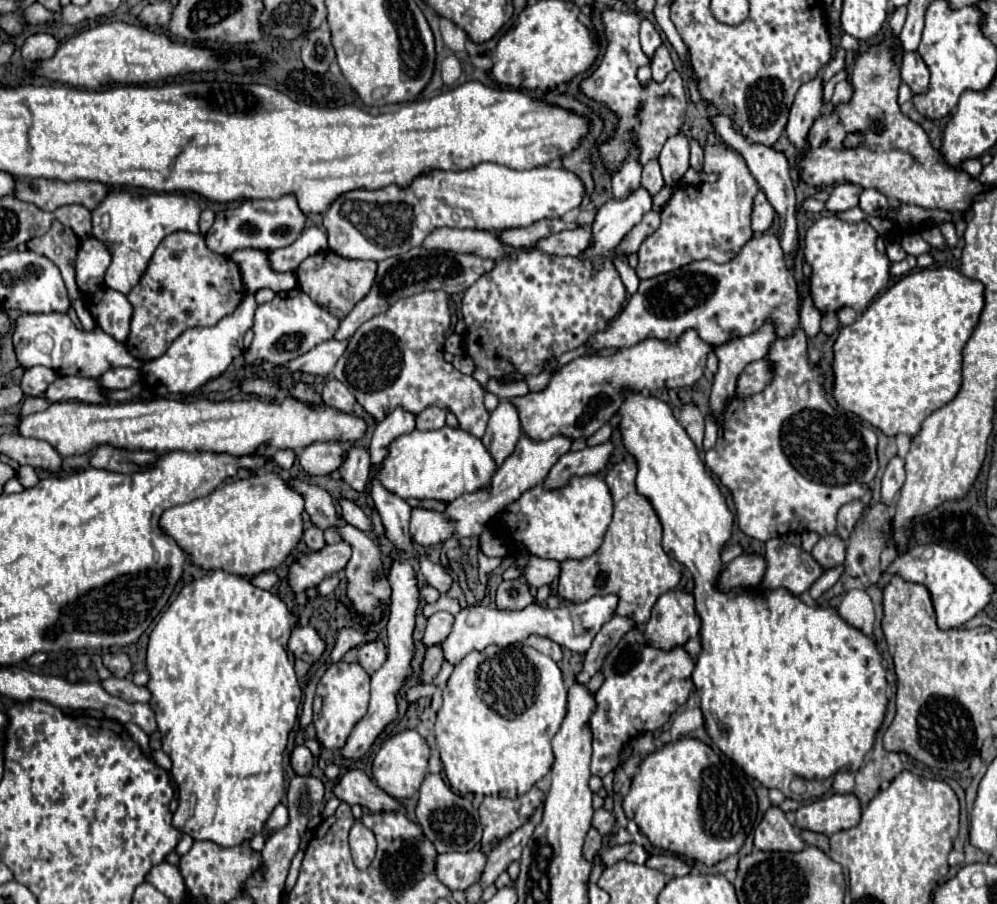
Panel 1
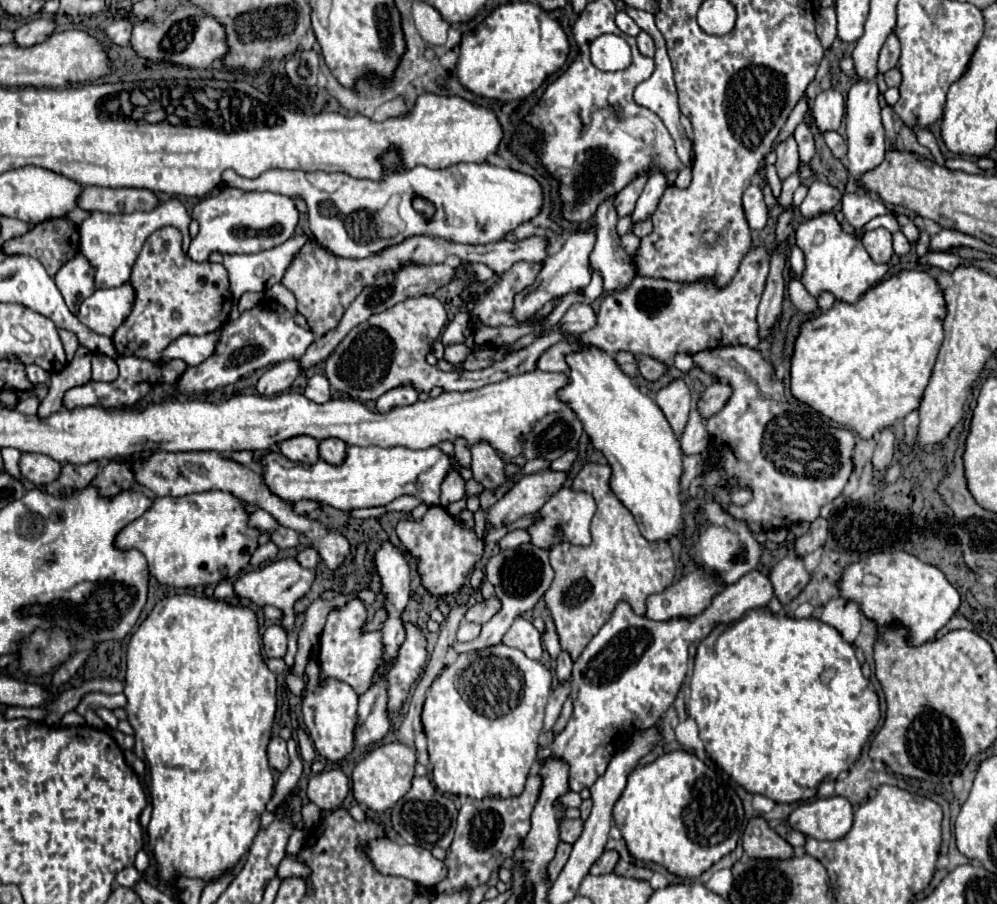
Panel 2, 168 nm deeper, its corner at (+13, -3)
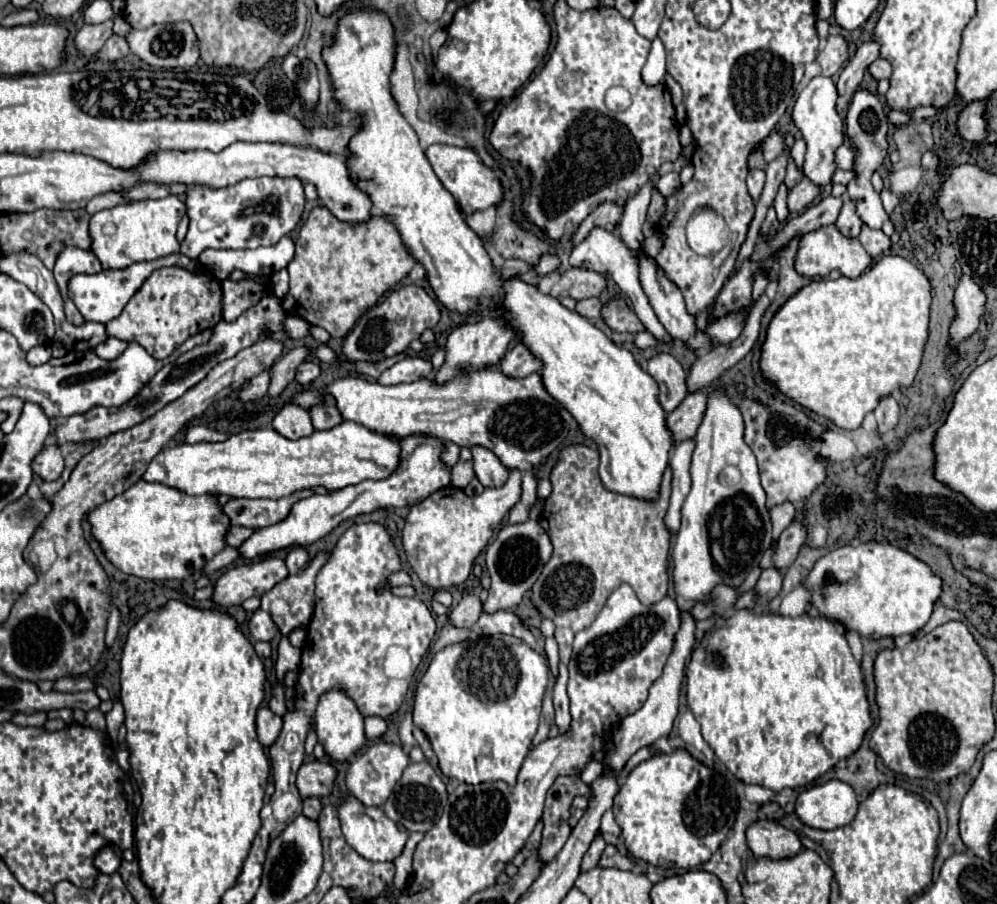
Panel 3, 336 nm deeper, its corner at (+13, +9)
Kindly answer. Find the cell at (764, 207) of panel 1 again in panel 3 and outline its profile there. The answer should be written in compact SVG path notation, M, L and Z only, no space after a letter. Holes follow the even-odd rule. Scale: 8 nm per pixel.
M750 170L748 178L746 178L746 186L748 186L748 194L754 198L754 202L758 202L760 194L764 190L764 182L766 182L764 170Z

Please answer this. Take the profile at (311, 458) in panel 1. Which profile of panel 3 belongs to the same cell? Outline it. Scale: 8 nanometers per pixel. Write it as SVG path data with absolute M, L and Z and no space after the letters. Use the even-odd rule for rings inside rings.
M292 402L282 406L282 410L274 416L272 426L278 434L282 434L284 438L290 438L290 440L298 440L298 438L310 436L314 432L310 414L304 408L296 408L296 404L292 404Z

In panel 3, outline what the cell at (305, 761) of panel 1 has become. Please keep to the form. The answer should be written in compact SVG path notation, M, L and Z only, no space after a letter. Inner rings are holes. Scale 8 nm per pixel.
M260 708L256 716L256 732L258 732L260 744L270 748L282 732L282 718L276 716L270 708Z

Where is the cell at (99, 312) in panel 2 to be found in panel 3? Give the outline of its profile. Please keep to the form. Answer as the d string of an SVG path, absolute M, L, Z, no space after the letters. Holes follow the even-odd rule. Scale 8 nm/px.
M170 254L166 258L158 258L152 262L136 262L128 268L122 270L102 270L98 274L92 276L74 276L68 284L68 294L74 300L74 304L78 306L80 314L84 316L84 320L92 320L92 322L110 322L116 316L122 314L124 306L128 304L128 300L138 292L138 288L144 284L144 280L162 266L182 266L182 268L200 268L200 264L196 260L188 260L184 254Z

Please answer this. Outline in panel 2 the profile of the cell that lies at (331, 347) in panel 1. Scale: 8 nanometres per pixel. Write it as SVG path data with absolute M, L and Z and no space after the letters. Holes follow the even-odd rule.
M284 360L276 366L272 366L270 370L266 370L258 384L256 384L256 390L260 396L274 396L274 394L282 394L286 392L292 382L302 374L300 370L300 362L298 360Z

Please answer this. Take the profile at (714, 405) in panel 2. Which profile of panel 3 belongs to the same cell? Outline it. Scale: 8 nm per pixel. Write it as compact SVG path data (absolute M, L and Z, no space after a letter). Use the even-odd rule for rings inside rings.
M704 390L690 392L684 398L684 404L680 404L680 408L676 408L676 412L668 414L666 424L676 442L694 438L694 434L704 418L704 412L706 412L706 400L708 400L708 396Z

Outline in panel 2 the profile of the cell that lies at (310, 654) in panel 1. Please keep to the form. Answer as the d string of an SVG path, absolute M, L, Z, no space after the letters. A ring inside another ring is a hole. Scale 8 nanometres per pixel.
M278 624L268 626L266 632L262 634L262 644L264 644L264 652L268 658L284 658L286 642L288 642L286 632Z

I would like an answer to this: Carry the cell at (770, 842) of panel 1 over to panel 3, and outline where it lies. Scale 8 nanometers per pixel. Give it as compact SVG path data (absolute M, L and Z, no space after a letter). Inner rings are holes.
M760 818L746 830L748 846L754 856L768 856L772 860L796 856L802 850L798 836L778 822Z

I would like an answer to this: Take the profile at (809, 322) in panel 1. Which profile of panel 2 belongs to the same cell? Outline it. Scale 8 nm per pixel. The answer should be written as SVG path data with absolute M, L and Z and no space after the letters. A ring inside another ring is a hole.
M796 244L790 246L790 254L788 254L788 262L790 262L790 268L800 276L802 270L804 270L804 254L800 252L800 248Z

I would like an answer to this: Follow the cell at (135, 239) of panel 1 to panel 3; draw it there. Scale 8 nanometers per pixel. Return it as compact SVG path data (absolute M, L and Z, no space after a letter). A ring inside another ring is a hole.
M166 196L162 200L140 200L118 204L108 210L100 210L90 218L92 252L100 260L104 270L128 268L140 260L156 260L168 254L180 252L176 238L178 222L186 214L186 204L178 196Z

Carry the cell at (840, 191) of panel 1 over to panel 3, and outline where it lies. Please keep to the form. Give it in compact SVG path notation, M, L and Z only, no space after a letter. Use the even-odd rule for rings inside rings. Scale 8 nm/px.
M802 178L802 182L798 182L796 188L788 196L790 214L804 212L812 202L816 202L818 196L820 196L820 186L812 184L808 178Z

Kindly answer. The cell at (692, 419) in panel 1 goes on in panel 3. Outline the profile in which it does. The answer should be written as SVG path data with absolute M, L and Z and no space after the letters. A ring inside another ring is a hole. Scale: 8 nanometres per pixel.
M658 354L648 362L648 374L658 382L662 408L668 414L674 412L688 394L688 376L680 362L670 354Z

